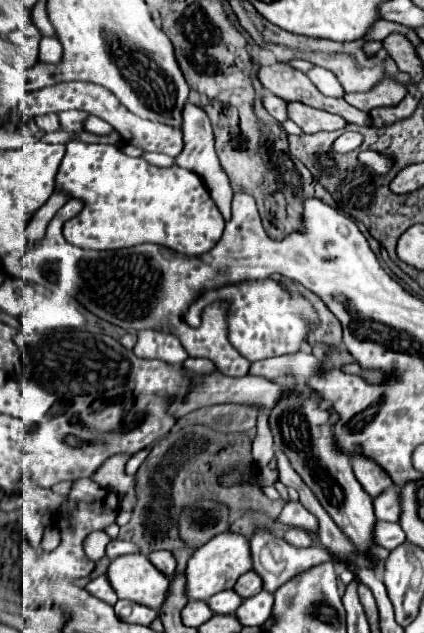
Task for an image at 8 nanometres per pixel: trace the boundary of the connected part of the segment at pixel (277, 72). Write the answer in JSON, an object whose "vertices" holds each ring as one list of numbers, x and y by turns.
{"vertices":[[273,64,273,66,265,66,259,70,259,80,261,84,273,92,275,96,291,102,303,102,307,106,313,108,321,108,333,114,339,114,347,120,348,124,357,124,359,126,371,126,371,117,369,113,359,112,357,108,353,108,351,104,347,104,343,98,327,98,323,96,317,86,309,80,307,74,295,70,289,64]]}

